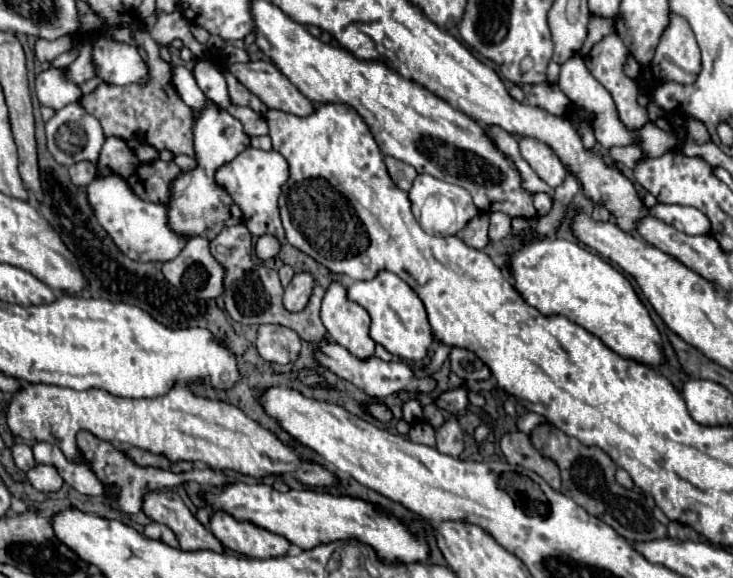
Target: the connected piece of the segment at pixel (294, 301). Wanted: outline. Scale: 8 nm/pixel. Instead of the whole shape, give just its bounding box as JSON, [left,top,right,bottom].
[283,273,315,313]

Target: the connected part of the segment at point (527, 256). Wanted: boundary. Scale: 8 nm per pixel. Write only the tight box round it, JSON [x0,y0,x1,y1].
[511,239,663,369]

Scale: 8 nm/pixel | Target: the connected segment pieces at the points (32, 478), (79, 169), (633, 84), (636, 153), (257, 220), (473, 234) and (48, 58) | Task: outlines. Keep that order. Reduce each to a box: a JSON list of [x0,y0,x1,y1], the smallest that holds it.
[[27,465,63,491],[69,161,95,187],[585,33,647,129],[609,145,645,169],[215,147,289,241],[457,213,489,249],[34,35,74,62]]

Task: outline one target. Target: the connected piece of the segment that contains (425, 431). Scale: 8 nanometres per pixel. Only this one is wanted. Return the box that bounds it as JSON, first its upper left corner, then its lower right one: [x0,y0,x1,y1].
[409,421,435,447]

